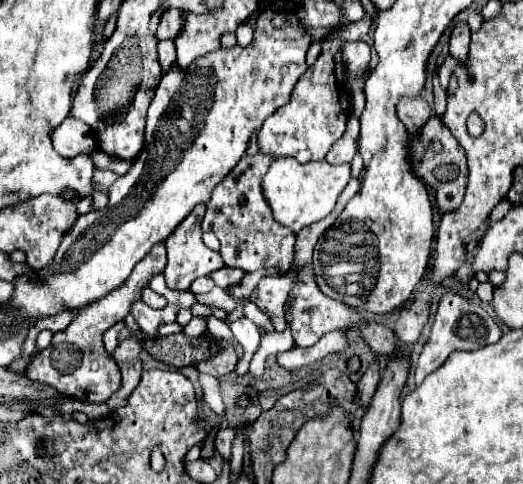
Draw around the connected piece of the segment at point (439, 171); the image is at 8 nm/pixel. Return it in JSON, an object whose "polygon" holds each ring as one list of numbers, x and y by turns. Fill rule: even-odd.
{"polygon":[[431,115,429,121,417,131,415,137,411,137,409,143,409,163,413,167,413,173,425,183,435,193,435,201,441,213,453,211,461,205,465,185,467,185,467,161,465,161,465,151,461,145,457,145,457,139,445,129,445,125]]}

